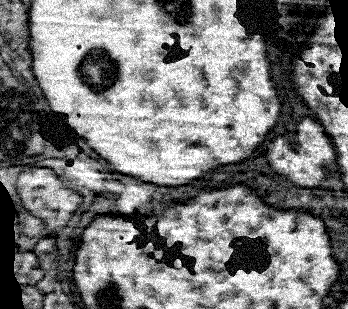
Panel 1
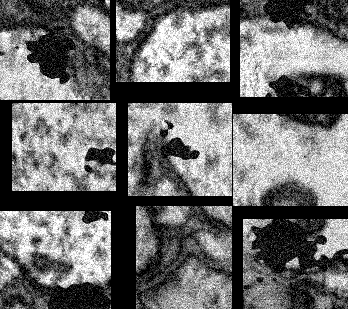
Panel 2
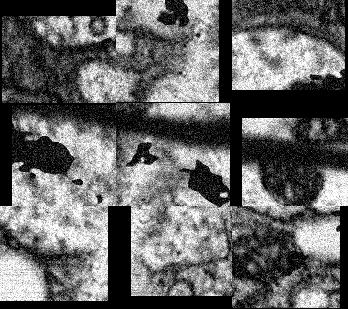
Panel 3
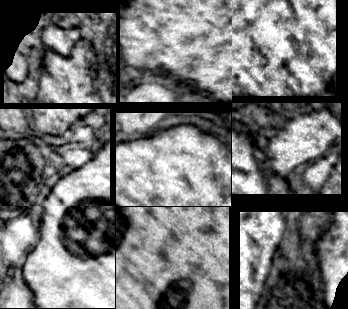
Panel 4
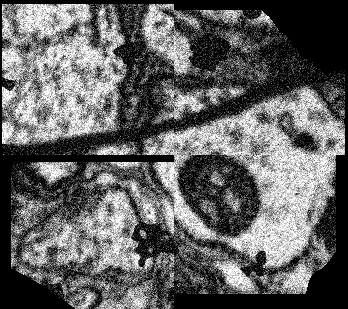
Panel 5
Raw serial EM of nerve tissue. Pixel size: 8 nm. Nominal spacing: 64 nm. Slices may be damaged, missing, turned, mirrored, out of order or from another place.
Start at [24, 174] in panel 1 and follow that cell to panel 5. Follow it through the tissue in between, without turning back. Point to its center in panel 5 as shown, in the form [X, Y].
[100, 235]

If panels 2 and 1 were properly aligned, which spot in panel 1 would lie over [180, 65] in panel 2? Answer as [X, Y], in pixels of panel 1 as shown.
[227, 116]

